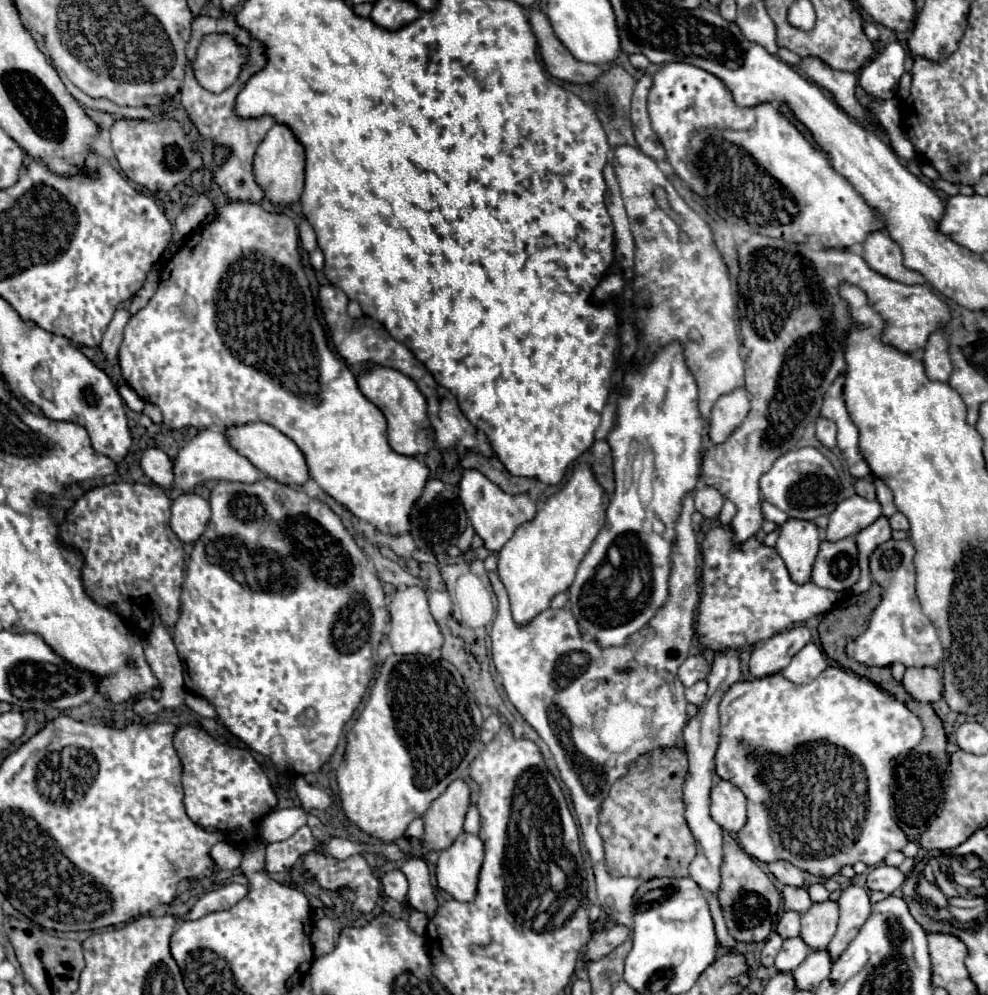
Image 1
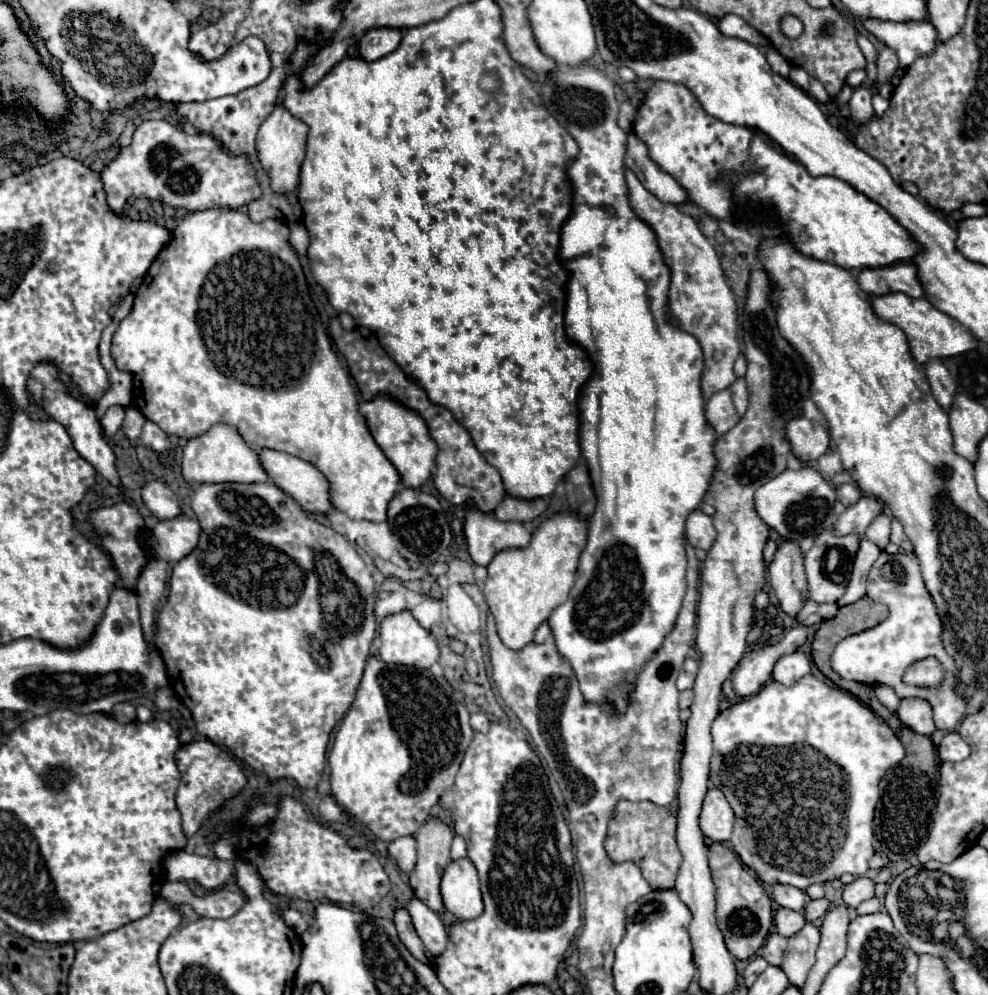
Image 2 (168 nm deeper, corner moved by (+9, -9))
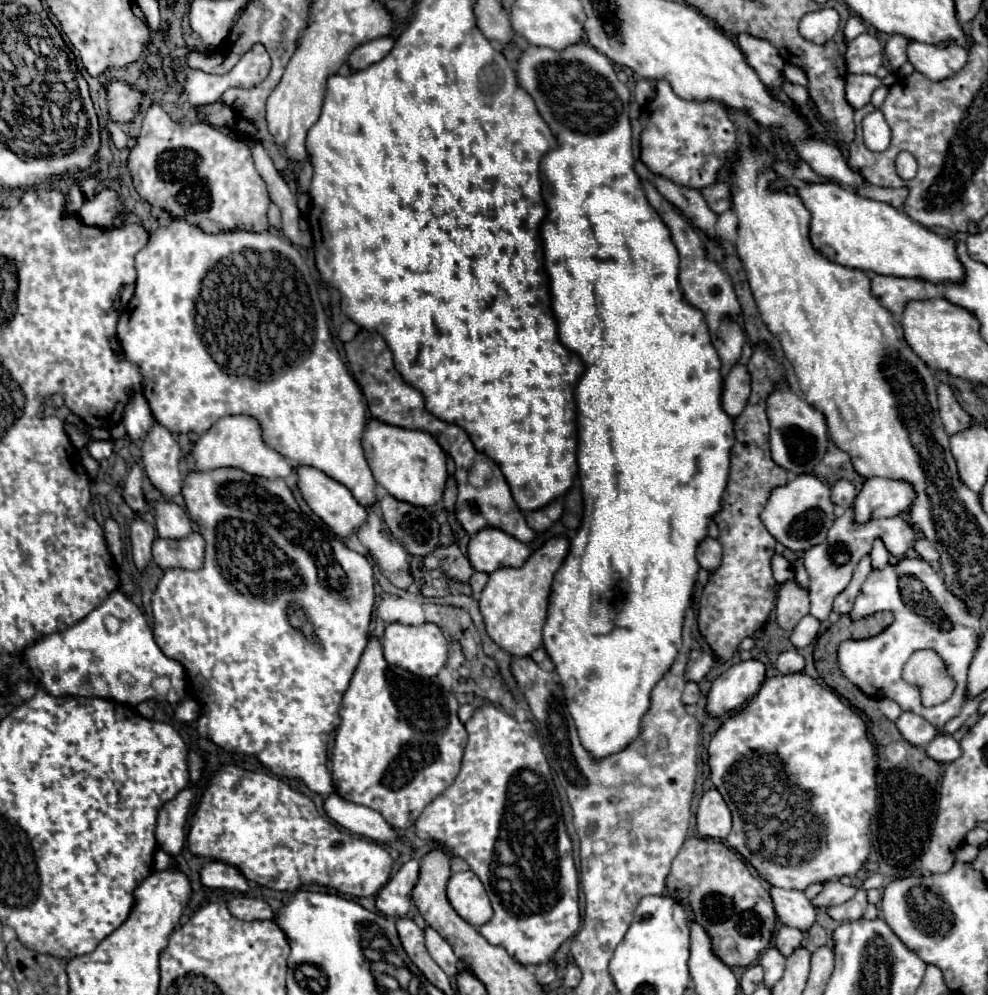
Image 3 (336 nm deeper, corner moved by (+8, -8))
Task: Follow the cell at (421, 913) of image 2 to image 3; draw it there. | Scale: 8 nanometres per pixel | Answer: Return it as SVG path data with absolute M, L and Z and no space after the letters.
M426 926L424 928L424 936L426 936L426 948L432 956L432 960L452 978L458 974L458 958L452 950L452 946L432 928L432 926Z

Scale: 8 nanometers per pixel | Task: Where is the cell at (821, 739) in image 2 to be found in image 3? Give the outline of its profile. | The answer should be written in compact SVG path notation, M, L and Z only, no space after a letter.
M804 672L768 678L762 684L762 688L758 690L758 694L742 710L738 710L736 714L728 716L722 722L722 726L716 730L716 734L710 740L708 754L710 754L708 764L712 770L710 780L724 796L724 800L732 812L732 820L734 820L732 832L728 834L726 840L728 840L730 848L740 852L742 858L756 868L760 878L764 878L766 882L770 882L772 886L778 886L778 888L806 890L814 882L828 882L832 878L840 878L844 874L854 876L866 864L868 854L870 854L870 822L877 810L876 746L868 734L866 722L860 718L860 714L854 710L854 706L848 700L844 700L842 696L838 696L832 688L818 684L812 676L808 676Z

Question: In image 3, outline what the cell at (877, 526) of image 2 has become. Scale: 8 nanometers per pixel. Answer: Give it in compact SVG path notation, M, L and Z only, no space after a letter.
M876 538L876 540L874 540L874 544L872 544L872 552L870 552L870 558L872 558L872 568L886 566L888 556L890 556L890 554L888 554L888 550L886 550L884 542L882 542L880 538Z

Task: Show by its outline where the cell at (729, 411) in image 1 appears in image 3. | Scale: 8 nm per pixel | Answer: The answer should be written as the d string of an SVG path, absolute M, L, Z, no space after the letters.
M736 364L730 374L724 378L724 390L722 390L722 408L728 416L736 418L750 396L750 374L746 366Z

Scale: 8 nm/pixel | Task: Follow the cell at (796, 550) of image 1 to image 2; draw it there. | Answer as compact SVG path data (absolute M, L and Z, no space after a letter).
M781 541L773 563L769 565L769 583L785 615L795 617L809 599L803 571L803 553L797 543Z

